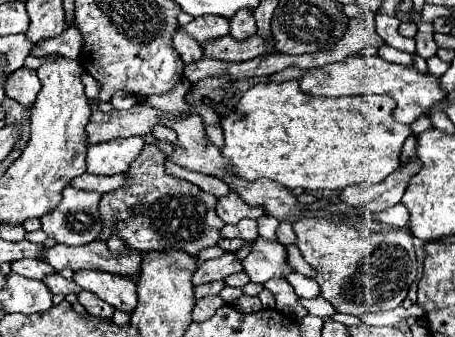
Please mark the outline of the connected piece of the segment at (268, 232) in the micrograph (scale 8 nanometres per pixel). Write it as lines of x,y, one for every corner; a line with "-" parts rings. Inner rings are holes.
263,216
263,218
257,220
257,224
259,224
259,236
275,240
275,230
279,226
279,220
275,220
271,216

